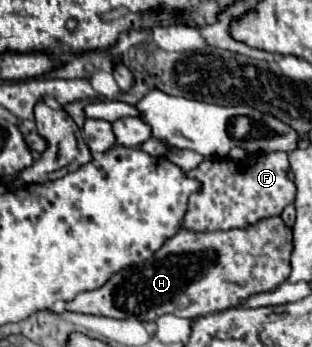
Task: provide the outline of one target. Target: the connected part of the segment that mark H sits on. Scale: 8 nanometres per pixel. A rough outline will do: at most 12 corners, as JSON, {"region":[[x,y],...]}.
{"region":[[292,227],[182,229],[66,309],[156,321],[238,307],[290,275]]}

